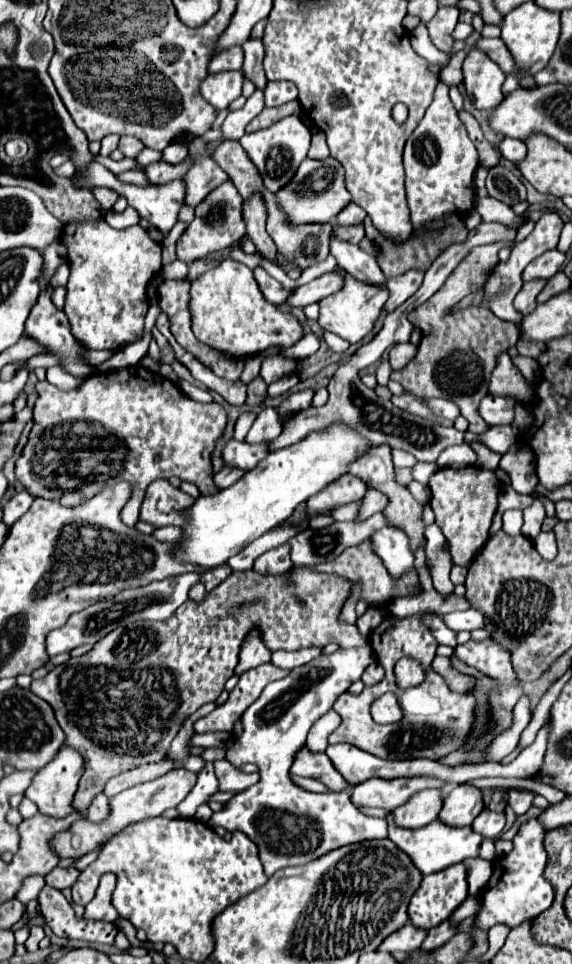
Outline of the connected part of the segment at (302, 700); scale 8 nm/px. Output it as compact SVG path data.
M366 647L358 649L338 649L332 655L320 655L308 665L292 669L292 673L280 681L270 683L258 701L254 701L246 713L242 715L242 735L234 739L234 743L226 749L226 760L236 768L239 768L243 762L254 763L260 769L260 781L246 791L236 793L220 811L212 815L212 823L224 827L226 831L242 831L246 833L258 847L260 851L260 861L264 865L266 875L274 875L278 869L290 867L290 865L306 865L324 853L338 849L342 845L350 843L360 843L368 839L384 839L386 837L386 819L376 819L360 813L352 801L348 791L340 793L310 793L300 789L298 785L292 783L290 779L290 767L294 763L296 753L304 747L306 735L310 727L326 713L330 711L332 703L338 699L340 693L344 693L354 681L358 681L364 673L364 669L374 661L374 651Z

